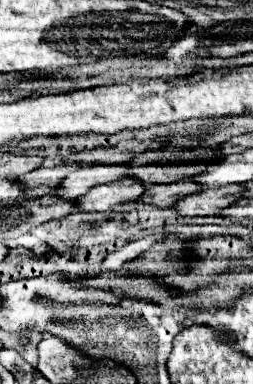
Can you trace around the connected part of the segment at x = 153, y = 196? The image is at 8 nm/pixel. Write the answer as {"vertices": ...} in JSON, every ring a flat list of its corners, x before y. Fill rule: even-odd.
{"vertices":[[192,180,172,182,172,184,156,184,154,188,146,190,140,200,142,202,148,202,148,204,156,204,160,208,166,208,166,206,174,206,184,196,190,196,194,192,200,192,202,188,204,188,202,184,192,182]]}

